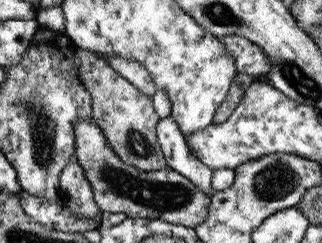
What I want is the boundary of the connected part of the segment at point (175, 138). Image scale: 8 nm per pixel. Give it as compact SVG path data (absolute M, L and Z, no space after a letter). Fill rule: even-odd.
M161 117L157 123L157 139L163 149L163 159L167 161L167 169L175 169L183 177L191 179L203 191L211 191L211 175L213 169L195 159L187 147L187 139L183 139L183 131L179 129L175 117Z

